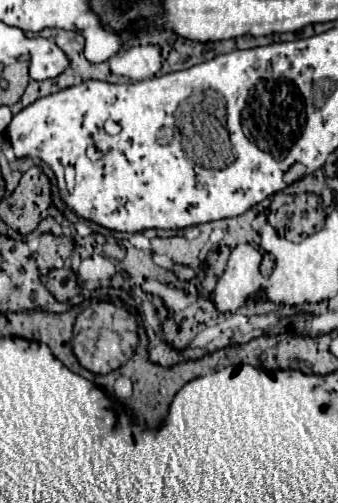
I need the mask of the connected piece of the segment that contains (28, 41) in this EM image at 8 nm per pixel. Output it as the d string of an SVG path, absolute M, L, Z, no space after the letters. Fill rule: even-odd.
M21 38L21 54L31 56L31 78L47 80L57 77L68 66L69 60L55 42L45 38Z

